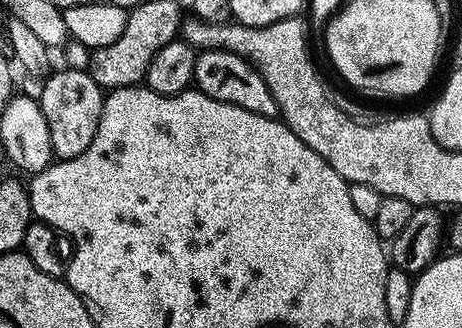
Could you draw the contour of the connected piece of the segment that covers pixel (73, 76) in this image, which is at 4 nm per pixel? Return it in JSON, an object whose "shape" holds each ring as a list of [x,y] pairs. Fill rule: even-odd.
{"shape":[[[61,70],[45,76],[40,102],[44,121],[48,121],[48,134],[55,156],[58,159],[71,159],[84,153],[84,149],[92,145],[92,137],[96,137],[104,102],[104,88],[90,76],[89,70]]]}

